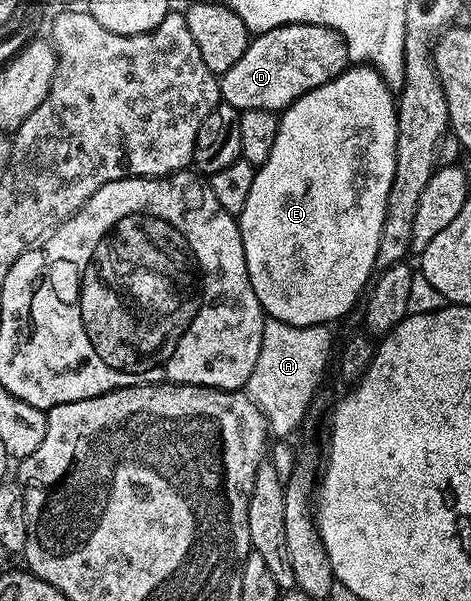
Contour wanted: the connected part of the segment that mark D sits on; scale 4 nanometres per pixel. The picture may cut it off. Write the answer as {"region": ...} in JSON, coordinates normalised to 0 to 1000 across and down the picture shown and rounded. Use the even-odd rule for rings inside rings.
{"region":[[[654,38],[571,45],[563,55],[535,63],[520,88],[512,88],[512,97],[471,125],[465,135],[465,156],[471,170],[495,175],[512,188],[529,181],[563,181],[592,188],[648,155],[690,141],[701,131],[715,130],[726,118],[737,116],[739,110],[737,70],[701,45]]]}

